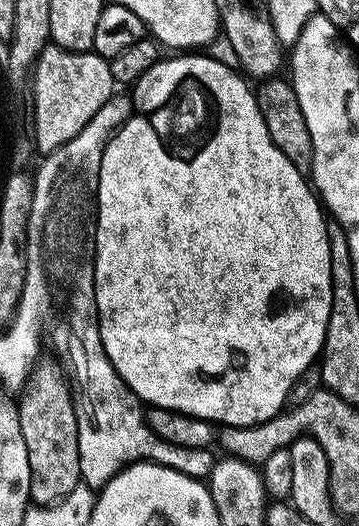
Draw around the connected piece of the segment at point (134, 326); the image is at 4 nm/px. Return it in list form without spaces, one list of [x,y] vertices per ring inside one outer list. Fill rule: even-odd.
[[[175,54],[172,56],[175,56],[172,60],[160,58],[152,68],[145,70],[145,74],[141,74],[139,80],[135,81],[133,91],[130,93],[133,111],[115,129],[111,141],[105,146],[105,154],[101,158],[99,213],[95,215],[95,301],[97,302],[101,342],[105,346],[105,354],[109,358],[109,362],[113,362],[117,374],[121,374],[121,378],[138,394],[144,405],[153,408],[168,408],[174,412],[184,412],[202,420],[209,420],[216,426],[229,428],[253,426],[284,411],[289,390],[293,390],[293,382],[297,382],[297,378],[301,378],[303,371],[312,367],[320,359],[323,351],[325,330],[329,326],[329,310],[333,306],[333,282],[331,281],[331,263],[329,262],[329,234],[327,233],[329,220],[314,187],[309,183],[308,177],[299,173],[297,168],[293,166],[293,162],[273,144],[261,110],[258,108],[258,98],[253,88],[246,84],[248,81],[236,69],[223,65],[210,54]]]

